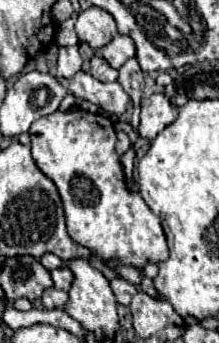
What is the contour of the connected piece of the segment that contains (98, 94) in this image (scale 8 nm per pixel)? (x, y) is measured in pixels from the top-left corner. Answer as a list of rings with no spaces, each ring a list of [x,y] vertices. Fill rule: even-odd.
[[[78,71],[70,79],[58,77],[58,83],[62,83],[68,89],[68,93],[102,107],[106,113],[112,115],[122,115],[130,101],[130,97],[126,95],[126,91],[118,81],[102,83],[84,71]]]

